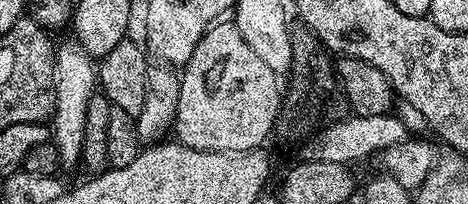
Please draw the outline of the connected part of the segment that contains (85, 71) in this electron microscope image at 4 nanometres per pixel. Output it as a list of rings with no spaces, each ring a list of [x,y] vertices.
[[[68,38],[65,44],[57,43],[56,69],[54,70],[54,110],[50,121],[50,140],[60,155],[61,165],[81,163],[82,142],[86,138],[86,106],[91,96],[98,92],[98,68],[93,57],[82,50],[74,38]]]

